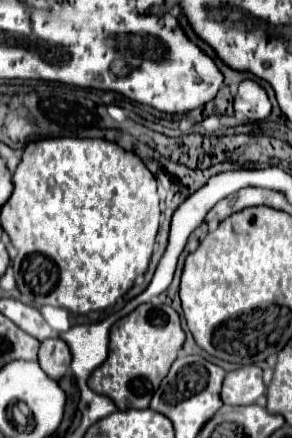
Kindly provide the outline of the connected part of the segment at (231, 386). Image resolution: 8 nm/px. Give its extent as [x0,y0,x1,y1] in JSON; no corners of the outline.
[222,364,266,406]

